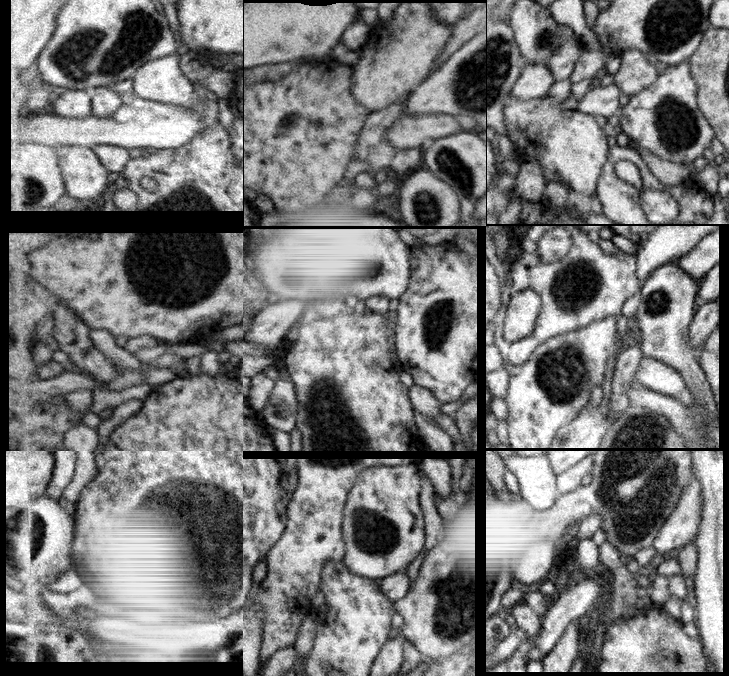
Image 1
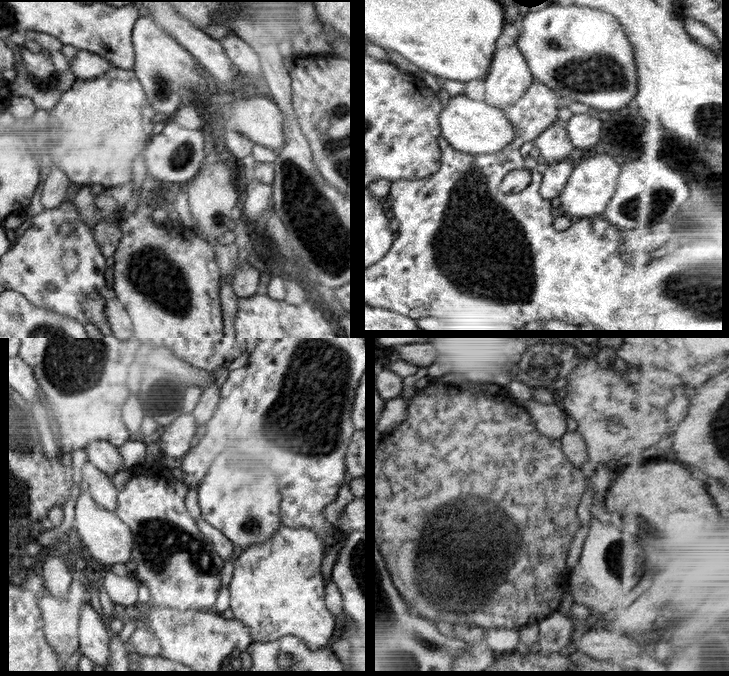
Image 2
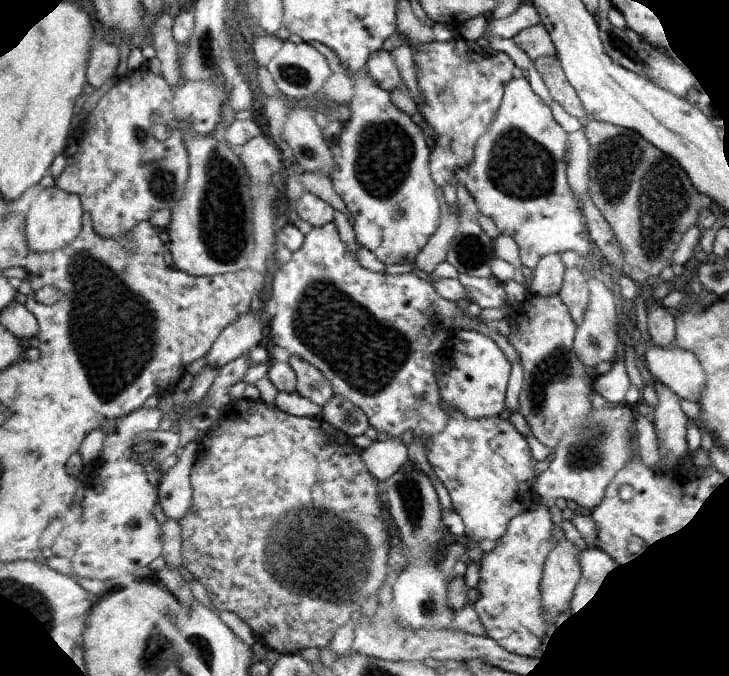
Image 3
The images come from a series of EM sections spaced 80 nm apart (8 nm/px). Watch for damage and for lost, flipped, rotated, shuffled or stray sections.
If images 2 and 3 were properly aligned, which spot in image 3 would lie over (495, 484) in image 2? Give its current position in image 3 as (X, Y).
(253, 517)

